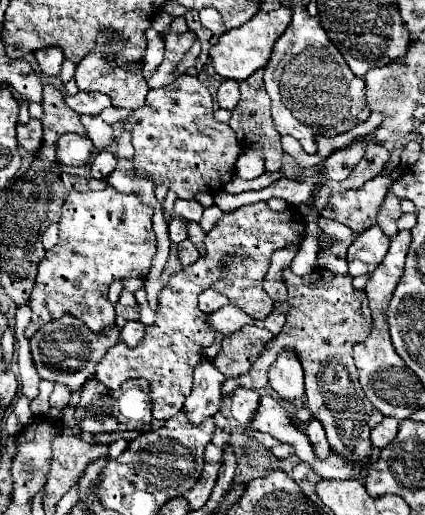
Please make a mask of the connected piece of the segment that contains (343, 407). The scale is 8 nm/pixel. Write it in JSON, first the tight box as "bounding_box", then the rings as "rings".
{"bounding_box":[221,267,373,467],"rings":[[[289,267],[283,271],[283,281],[287,285],[287,291],[289,291],[289,309],[287,309],[287,323],[283,327],[283,331],[267,345],[265,353],[257,359],[257,363],[251,367],[251,371],[247,375],[241,375],[241,377],[233,377],[233,379],[227,379],[223,383],[223,395],[221,395],[221,405],[223,401],[231,395],[231,391],[239,385],[247,387],[247,389],[261,389],[267,385],[267,371],[271,367],[271,363],[277,359],[279,351],[281,349],[295,349],[299,359],[301,359],[301,365],[305,369],[305,397],[307,397],[307,409],[311,411],[311,415],[321,421],[323,429],[325,429],[325,435],[327,435],[327,441],[331,445],[331,451],[337,453],[339,457],[345,457],[347,461],[353,461],[361,467],[367,465],[367,459],[369,459],[369,453],[371,453],[371,441],[369,441],[369,425],[367,425],[367,419],[373,411],[369,399],[365,397],[365,393],[361,391],[361,385],[357,381],[357,367],[355,367],[355,361],[353,361],[353,345],[367,339],[369,337],[369,331],[371,331],[371,309],[367,305],[367,295],[363,289],[355,289],[351,285],[353,277],[347,273],[347,275],[337,275],[337,273],[331,273],[327,269],[317,269],[309,275],[295,275]]]}

